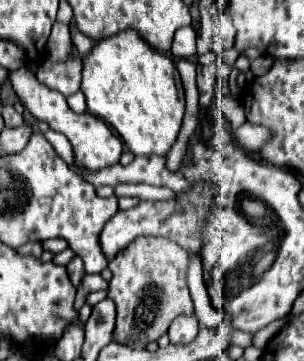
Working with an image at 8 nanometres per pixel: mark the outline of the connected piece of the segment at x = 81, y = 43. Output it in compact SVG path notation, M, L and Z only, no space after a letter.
M75 20L69 22L69 30L71 30L71 40L73 40L73 44L75 44L77 52L79 52L79 58L85 58L91 52L91 48L95 46L95 40L89 38L89 36L85 36L83 32L79 32Z

